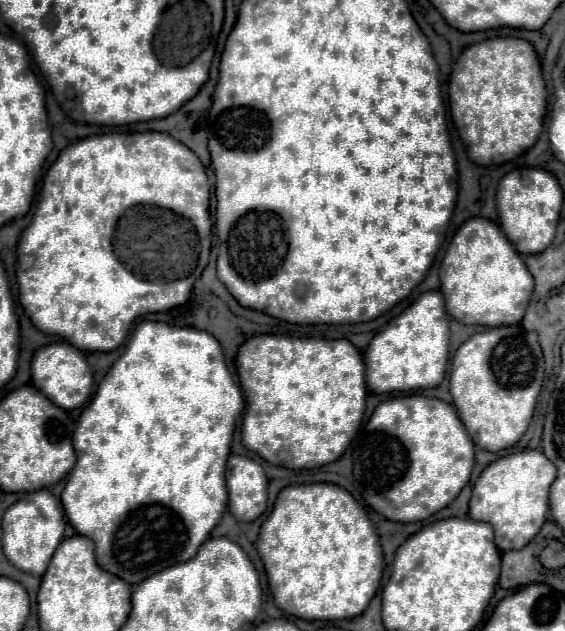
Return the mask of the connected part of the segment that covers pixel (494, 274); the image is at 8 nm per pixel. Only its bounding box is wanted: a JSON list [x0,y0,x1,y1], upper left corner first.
[439,217,533,327]

